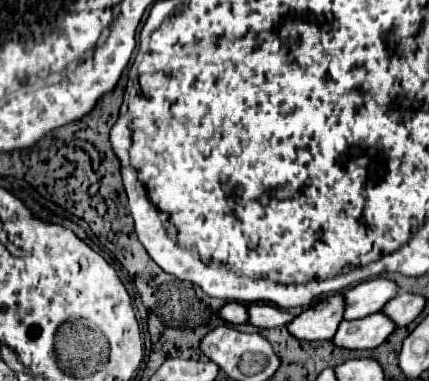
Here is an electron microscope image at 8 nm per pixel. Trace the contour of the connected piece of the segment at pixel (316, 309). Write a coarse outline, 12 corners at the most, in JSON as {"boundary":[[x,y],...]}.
{"boundary":[[325,296],[287,328],[299,340],[331,340],[345,298]]}

